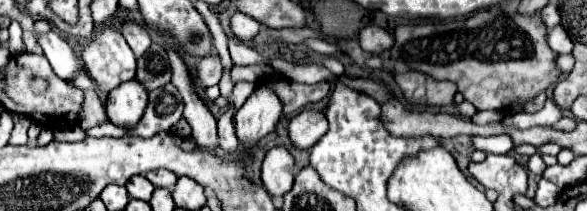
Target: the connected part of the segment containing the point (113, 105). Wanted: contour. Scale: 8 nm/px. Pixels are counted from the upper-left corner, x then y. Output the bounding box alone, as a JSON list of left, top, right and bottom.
[106,79,148,127]

